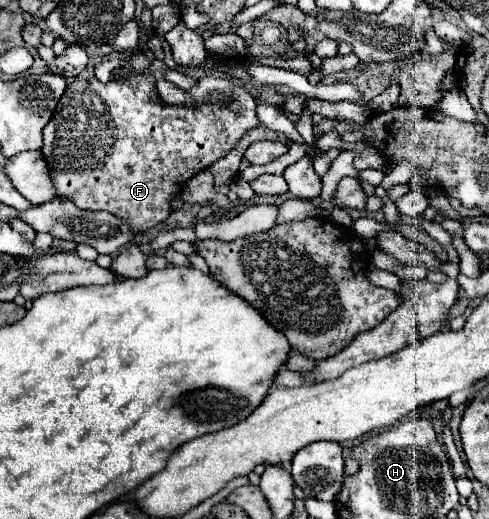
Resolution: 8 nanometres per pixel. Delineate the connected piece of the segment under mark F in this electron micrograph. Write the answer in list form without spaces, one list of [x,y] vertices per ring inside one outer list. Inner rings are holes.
[[[138,75],[134,77],[132,81],[108,81],[108,83],[100,83],[98,79],[76,79],[74,83],[70,83],[64,91],[64,95],[60,97],[58,101],[58,107],[50,119],[50,123],[44,127],[44,145],[42,145],[42,155],[44,155],[44,161],[48,163],[48,169],[50,169],[50,179],[52,179],[52,185],[54,185],[54,191],[56,191],[56,197],[64,197],[64,199],[72,199],[72,203],[76,203],[76,207],[80,209],[90,209],[90,211],[108,211],[116,217],[122,217],[126,219],[128,223],[132,223],[132,229],[134,231],[146,231],[154,225],[158,225],[160,221],[164,221],[168,215],[170,215],[170,207],[168,207],[168,201],[172,199],[172,195],[178,195],[182,185],[196,173],[200,173],[202,169],[206,169],[210,163],[214,163],[216,159],[224,157],[240,139],[242,135],[246,135],[248,131],[256,129],[260,123],[258,123],[258,115],[256,115],[256,103],[252,99],[252,95],[244,89],[244,83],[236,83],[232,81],[230,77],[226,75],[220,75],[220,77],[204,77],[196,83],[196,87],[190,89],[192,95],[206,95],[206,91],[234,91],[236,99],[232,105],[204,105],[200,109],[188,109],[188,107],[168,107],[168,105],[160,105],[156,101],[160,101],[160,97],[156,95],[156,87],[154,87],[156,79],[150,77],[150,75]]]

